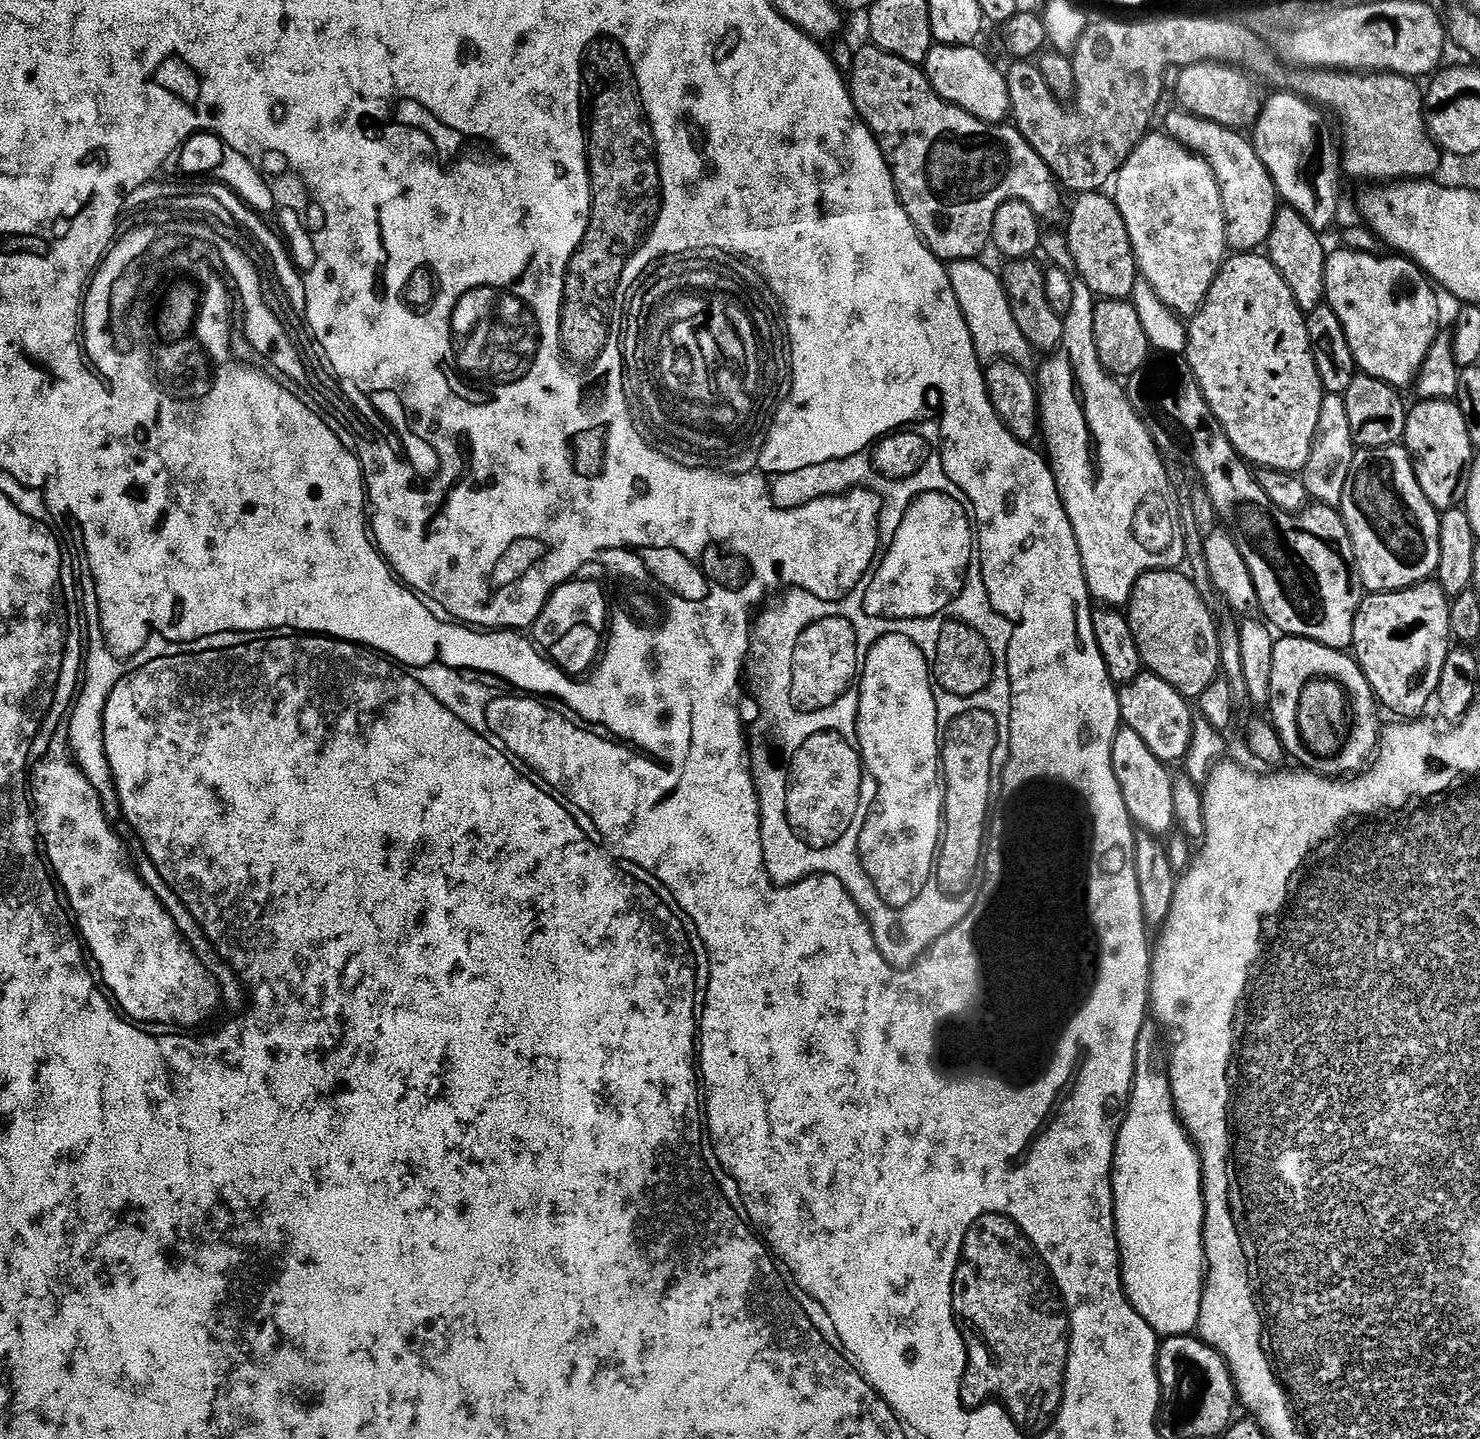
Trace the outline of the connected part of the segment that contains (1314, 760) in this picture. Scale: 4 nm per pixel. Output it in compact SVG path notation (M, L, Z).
M1278 640L1274 643L1272 656L1272 676L1270 688L1270 700L1268 704L1268 716L1272 720L1273 733L1279 737L1285 751L1298 760L1301 767L1307 771L1320 768L1320 756L1317 756L1307 744L1304 743L1299 726L1299 702L1305 688L1310 682L1318 680L1318 672L1324 668L1319 665L1320 648L1312 642L1286 642L1282 644Z

